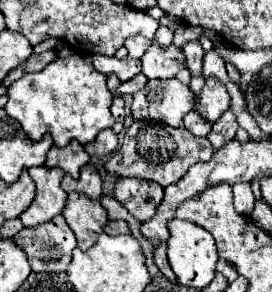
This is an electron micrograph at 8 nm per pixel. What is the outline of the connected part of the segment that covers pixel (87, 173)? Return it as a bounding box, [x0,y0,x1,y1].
[62,163,102,199]

